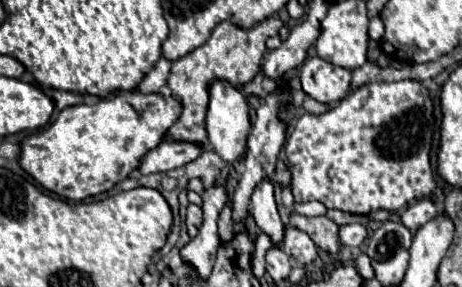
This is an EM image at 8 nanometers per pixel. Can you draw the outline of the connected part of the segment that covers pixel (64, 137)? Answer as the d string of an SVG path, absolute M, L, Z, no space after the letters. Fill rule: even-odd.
M126 91L94 105L66 107L50 127L22 141L20 165L48 191L70 201L82 201L112 189L136 171L142 157L164 141L180 113L182 103L174 95L140 91Z

